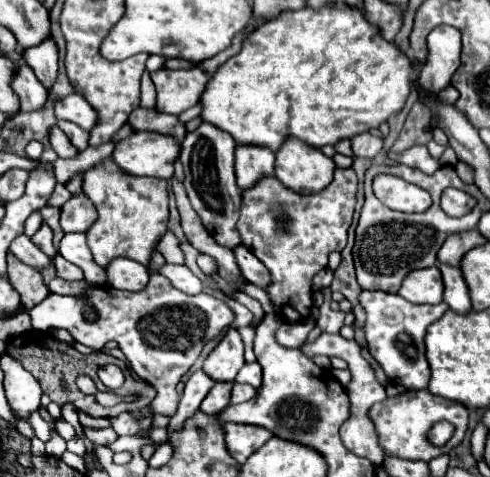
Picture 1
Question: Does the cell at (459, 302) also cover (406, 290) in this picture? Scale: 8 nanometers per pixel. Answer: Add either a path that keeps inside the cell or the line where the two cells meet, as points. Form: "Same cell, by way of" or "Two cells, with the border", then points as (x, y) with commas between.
Two cells, with the border (437, 265), (439, 271), (441, 271), (442, 273), (442, 280), (444, 283), (444, 293), (442, 296), (442, 302)

